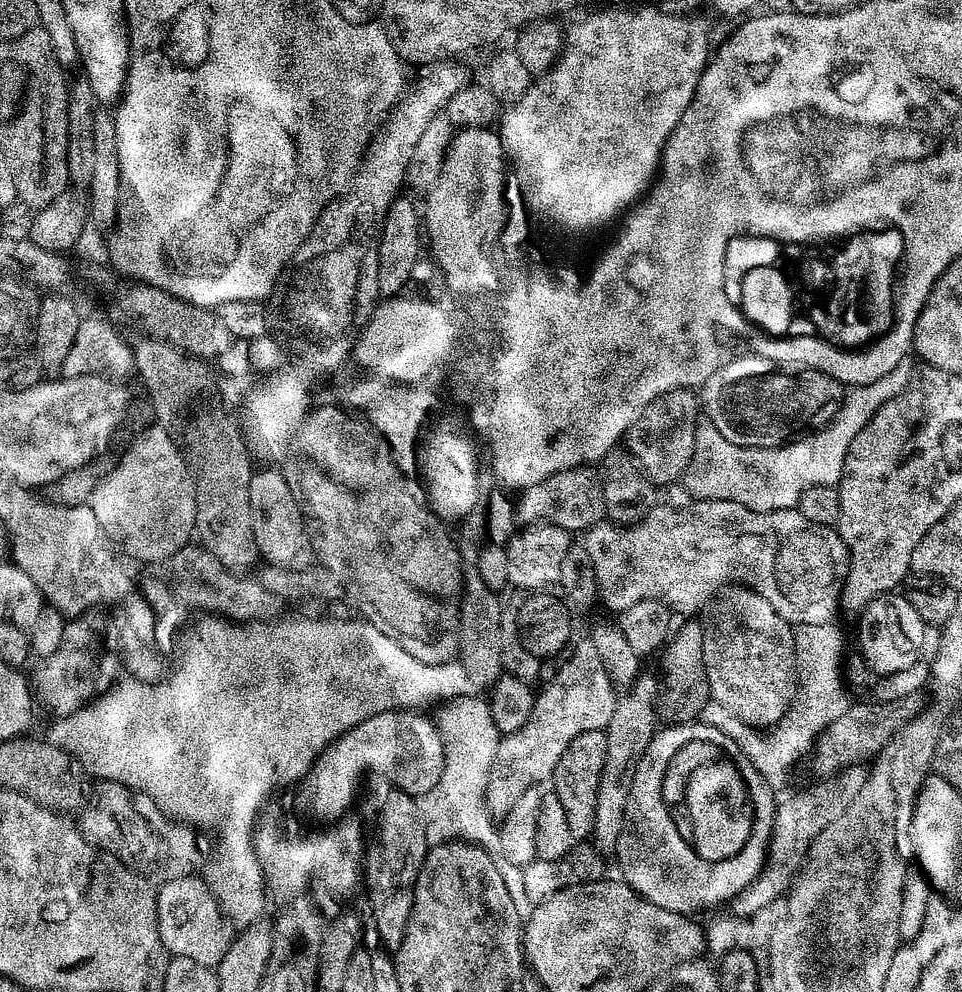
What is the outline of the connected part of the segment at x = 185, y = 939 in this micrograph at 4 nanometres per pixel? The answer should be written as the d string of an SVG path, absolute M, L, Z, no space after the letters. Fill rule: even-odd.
M188 875L182 881L170 882L160 888L156 913L160 923L160 937L169 957L198 962L198 966L216 970L232 948L234 927L231 921L203 879L195 875Z

